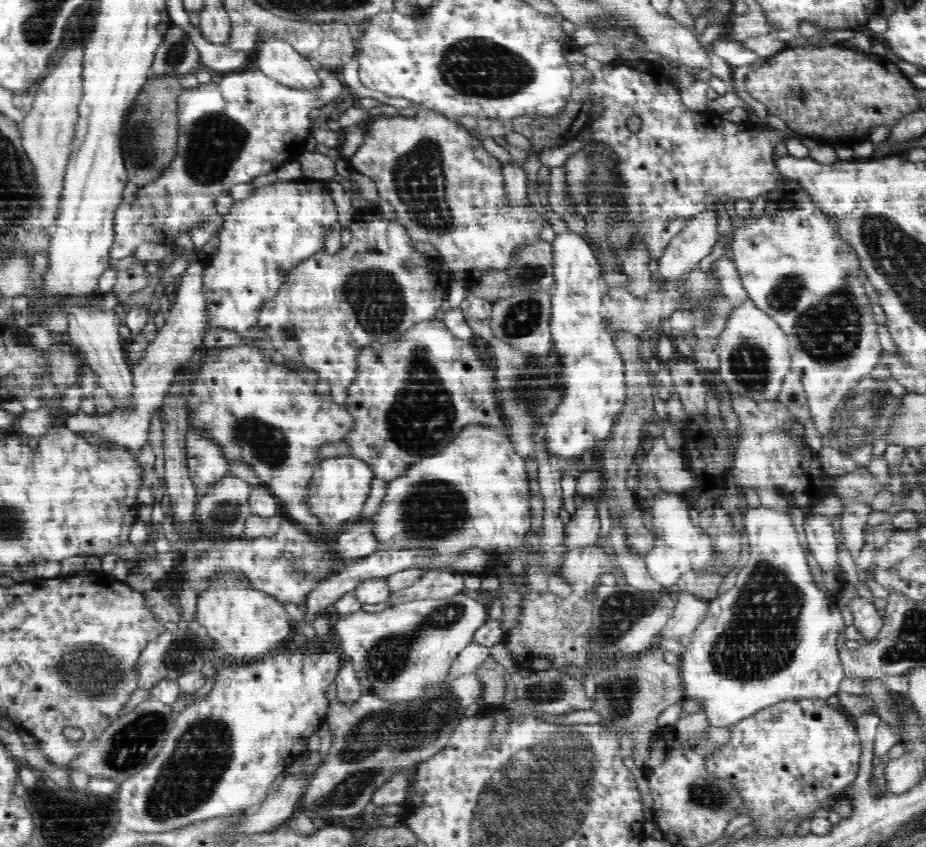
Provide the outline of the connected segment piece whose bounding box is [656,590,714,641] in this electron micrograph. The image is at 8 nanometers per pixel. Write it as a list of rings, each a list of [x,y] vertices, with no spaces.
[[[682,590],[674,593],[676,598],[675,609],[672,612],[672,618],[656,634],[657,641],[662,638],[672,638],[682,640],[690,638],[695,629],[707,618],[708,612],[714,605],[707,599],[696,598],[693,594]]]

